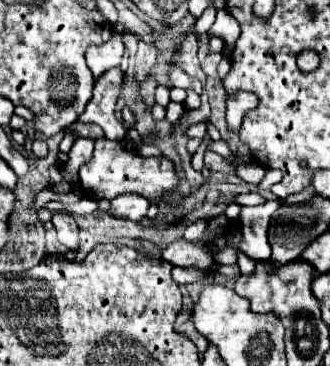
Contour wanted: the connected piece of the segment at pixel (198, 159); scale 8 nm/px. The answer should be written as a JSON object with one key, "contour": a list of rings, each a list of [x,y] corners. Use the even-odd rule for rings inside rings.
{"contour":[[[206,134],[200,146],[196,150],[195,154],[192,156],[192,166],[195,170],[201,171],[204,164],[204,154],[207,151],[208,142],[211,140],[208,134]]]}

